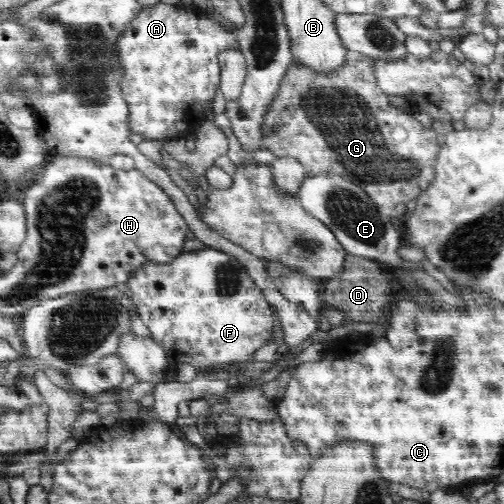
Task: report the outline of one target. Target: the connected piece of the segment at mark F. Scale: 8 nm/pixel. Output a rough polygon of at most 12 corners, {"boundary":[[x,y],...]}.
{"boundary":[[212,247],[129,276],[168,365],[250,361],[274,308]]}

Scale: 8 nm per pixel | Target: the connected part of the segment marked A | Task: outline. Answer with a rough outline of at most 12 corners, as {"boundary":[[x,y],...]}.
{"boundary":[[194,6],[143,7],[115,45],[128,125],[186,138],[234,33]]}

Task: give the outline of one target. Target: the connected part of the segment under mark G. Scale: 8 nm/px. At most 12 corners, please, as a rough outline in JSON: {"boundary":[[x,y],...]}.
{"boundary":[[374,59],[292,61],[262,146],[381,209],[435,178],[432,127],[388,101]]}

